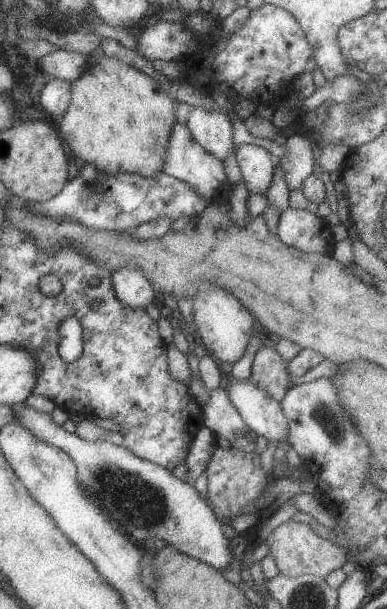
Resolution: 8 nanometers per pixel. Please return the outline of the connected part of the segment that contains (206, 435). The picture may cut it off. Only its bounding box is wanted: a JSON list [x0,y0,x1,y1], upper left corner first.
[185,427,217,483]

